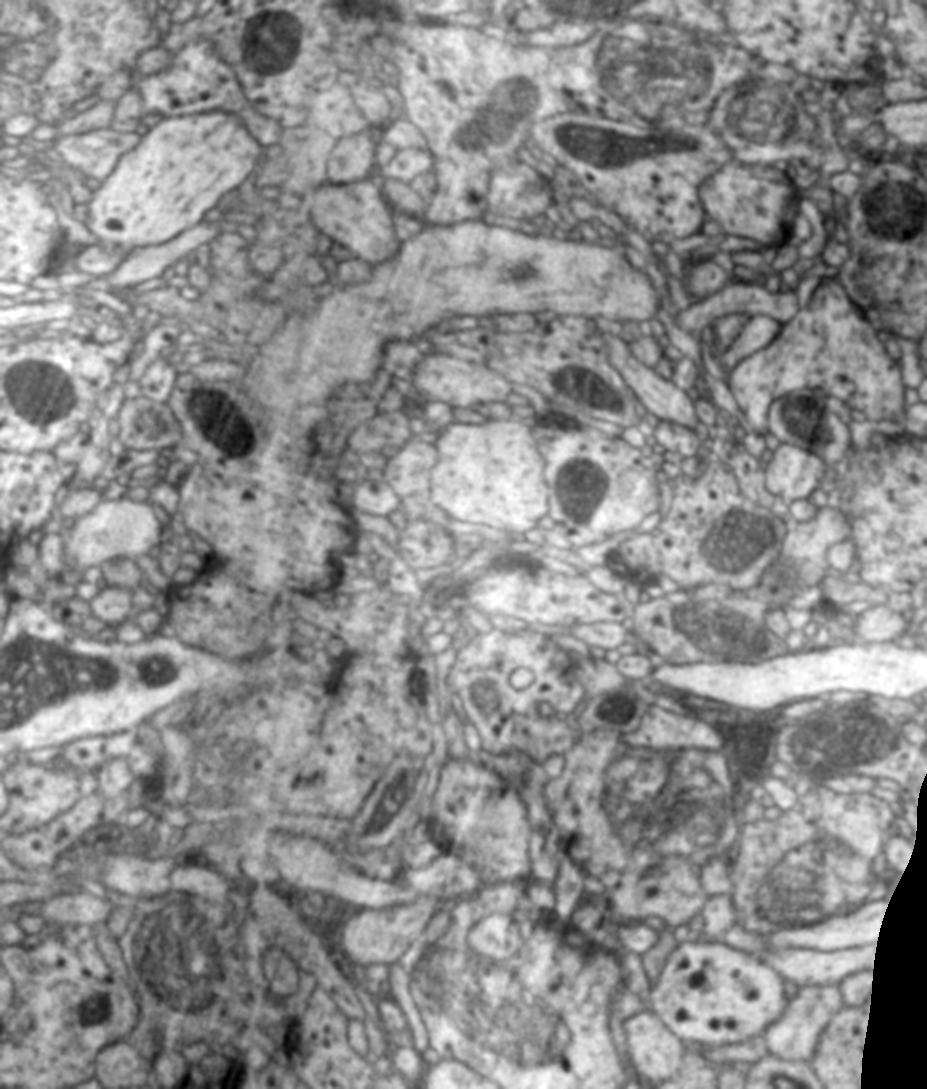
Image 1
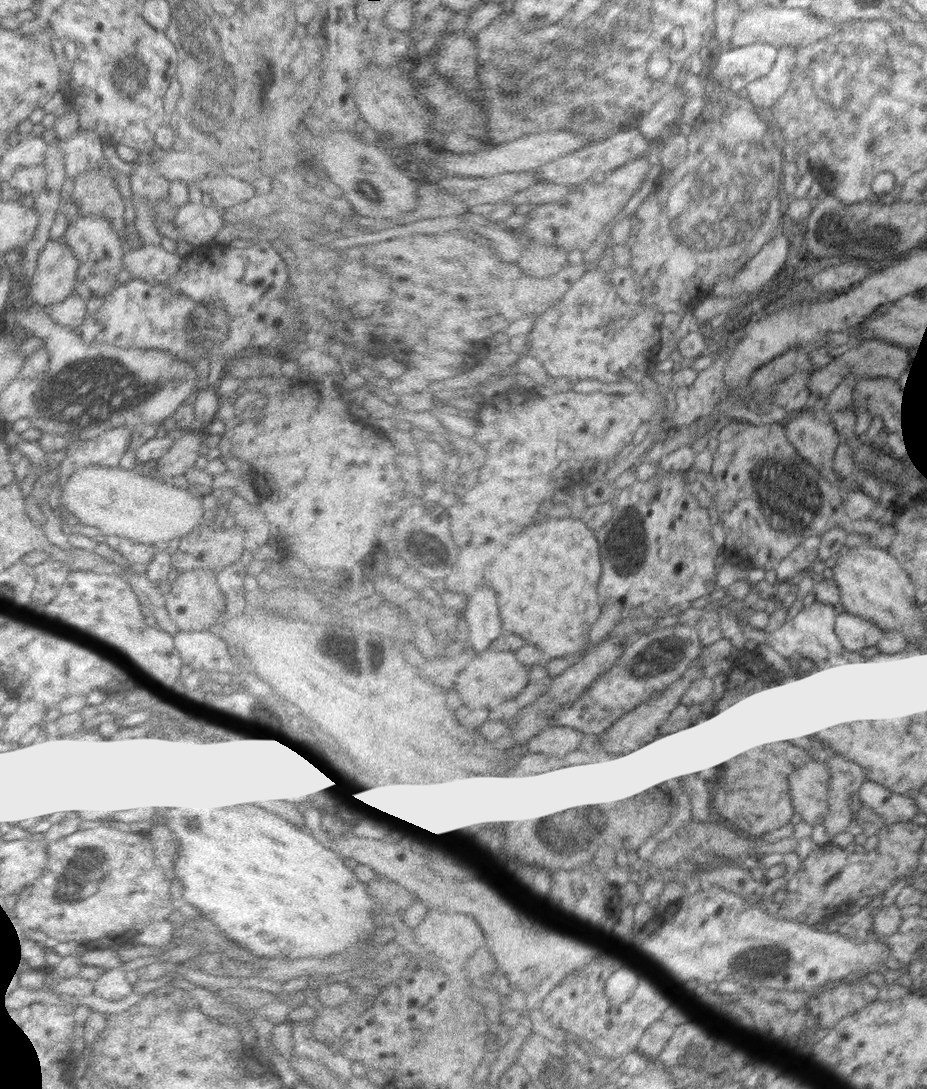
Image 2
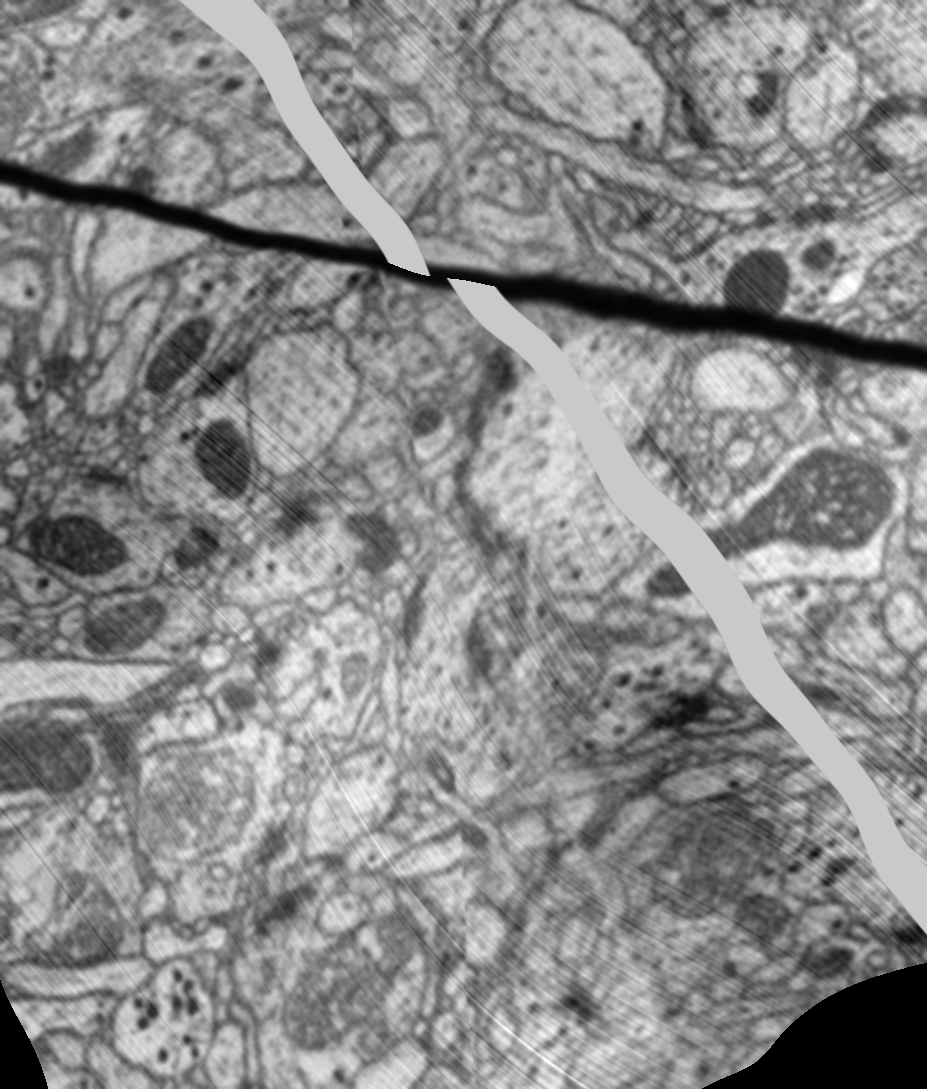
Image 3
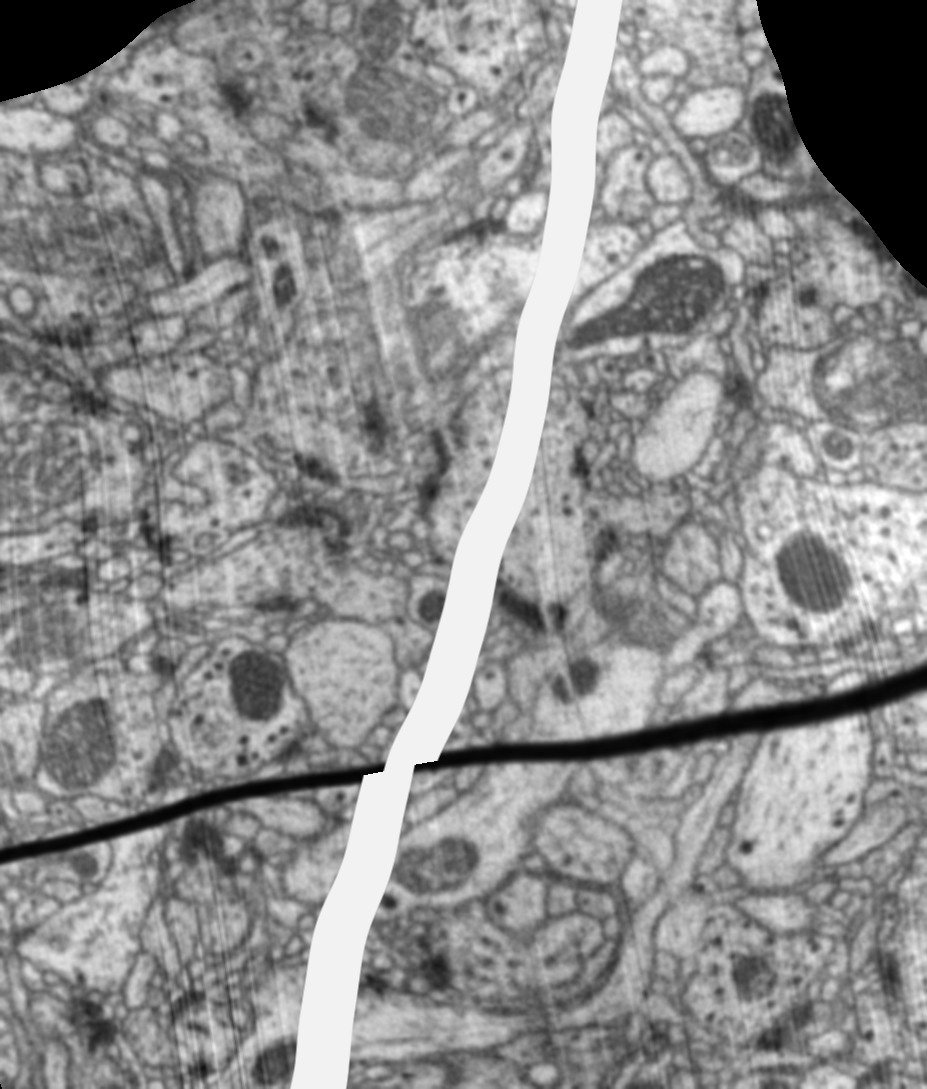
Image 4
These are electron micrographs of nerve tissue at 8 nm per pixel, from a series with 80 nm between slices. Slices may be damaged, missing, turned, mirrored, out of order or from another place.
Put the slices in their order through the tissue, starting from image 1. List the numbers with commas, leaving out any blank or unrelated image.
1, 3, 4, 2

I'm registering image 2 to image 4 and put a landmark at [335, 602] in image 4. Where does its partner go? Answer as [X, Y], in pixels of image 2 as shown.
[532, 502]

